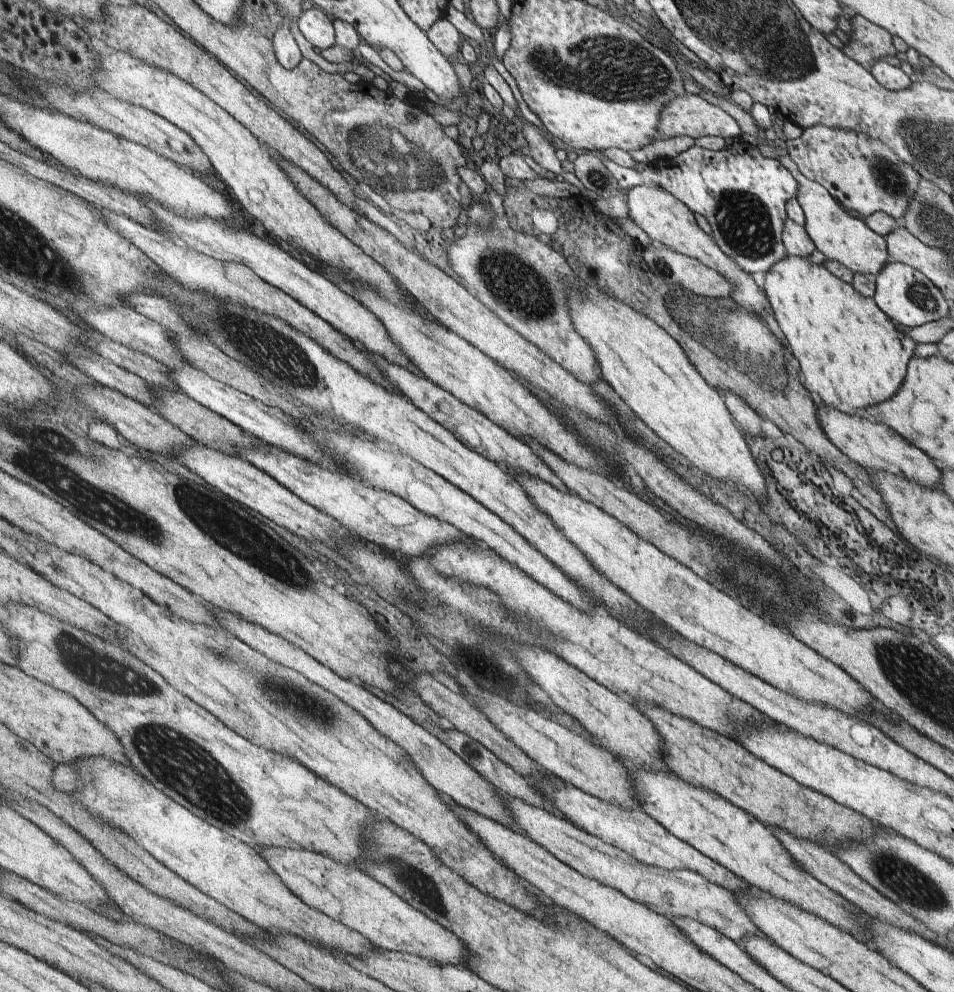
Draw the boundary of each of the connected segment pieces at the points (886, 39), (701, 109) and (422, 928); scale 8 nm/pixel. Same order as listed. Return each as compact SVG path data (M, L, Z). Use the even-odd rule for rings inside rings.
M862 16L850 20L852 31L848 35L848 44L843 44L841 51L869 71L884 56L896 56L892 43L892 34L868 22Z
M690 93L677 97L671 101L661 111L661 124L656 139L667 139L669 137L686 135L693 138L701 136L722 136L722 138L736 138L741 136L740 126L736 124L736 120L722 108L711 104L700 98L699 95L691 95Z
M266 848L264 860L300 900L361 932L380 949L424 957L443 965L464 965L467 962L469 954L456 933L444 928L360 869L302 849Z

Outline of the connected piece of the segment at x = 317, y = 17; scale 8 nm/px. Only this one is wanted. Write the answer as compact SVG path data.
M314 6L312 9L302 11L297 20L300 32L314 48L329 49L336 42L332 20L324 14L324 10Z

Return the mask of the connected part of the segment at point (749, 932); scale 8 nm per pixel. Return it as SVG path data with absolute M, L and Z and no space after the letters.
M502 794L522 832L564 861L564 864L583 873L585 877L591 877L603 885L623 892L624 896L651 907L670 920L689 918L701 922L723 933L724 936L731 937L737 944L747 937L768 939L764 931L755 925L731 890L715 885L699 873L688 869L668 870L656 865L644 864L636 860L631 853L624 852L623 849L600 840L600 837L587 833L568 818L556 816L546 809L533 807L523 800Z

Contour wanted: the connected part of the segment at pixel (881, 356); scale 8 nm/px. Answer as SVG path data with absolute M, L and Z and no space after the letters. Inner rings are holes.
M786 254L766 271L764 280L775 319L788 339L790 354L800 363L809 392L816 392L824 404L849 415L865 415L863 411L868 405L884 402L898 392L917 342L907 329L899 327L878 308L873 297L862 296L852 283L834 276L824 265L815 264L811 257Z

